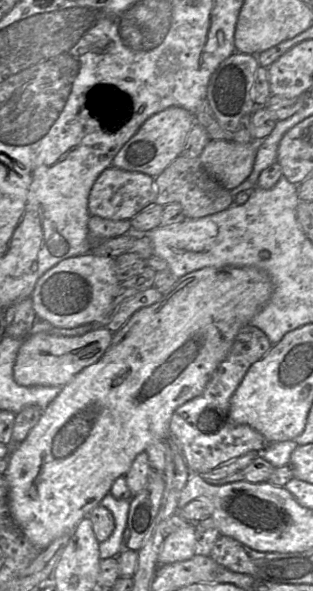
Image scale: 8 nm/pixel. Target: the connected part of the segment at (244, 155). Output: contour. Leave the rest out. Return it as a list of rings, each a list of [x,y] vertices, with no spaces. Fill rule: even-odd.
[[[210,140],[200,154],[203,168],[224,188],[232,190],[251,174],[262,140],[238,143]]]

